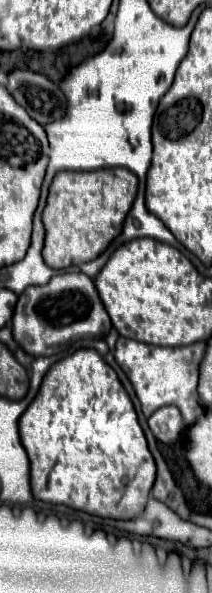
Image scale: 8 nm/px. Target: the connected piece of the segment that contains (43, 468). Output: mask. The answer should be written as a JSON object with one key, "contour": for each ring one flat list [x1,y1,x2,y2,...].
{"contour":[[82,348,82,350,74,352,72,356,56,362,48,370,48,374,42,380,38,396,34,398,34,402,28,406,28,410,20,418,20,438,22,438,22,444,24,444,24,448,28,452,28,458,30,458,30,484,32,484,32,494,34,494,36,500,50,502,50,504,64,504,68,508,82,510,82,512,88,512,88,514,94,514,94,516,100,516,100,518,112,518,112,520,136,520,144,512,146,500,148,500,150,490,152,490,154,480,156,480,156,464,154,464,154,458,148,450,144,432,138,424,138,416,136,416,136,410,134,410,134,404,132,404,130,396,126,394,124,386,120,384,118,374,102,360,102,356,96,350]]}

